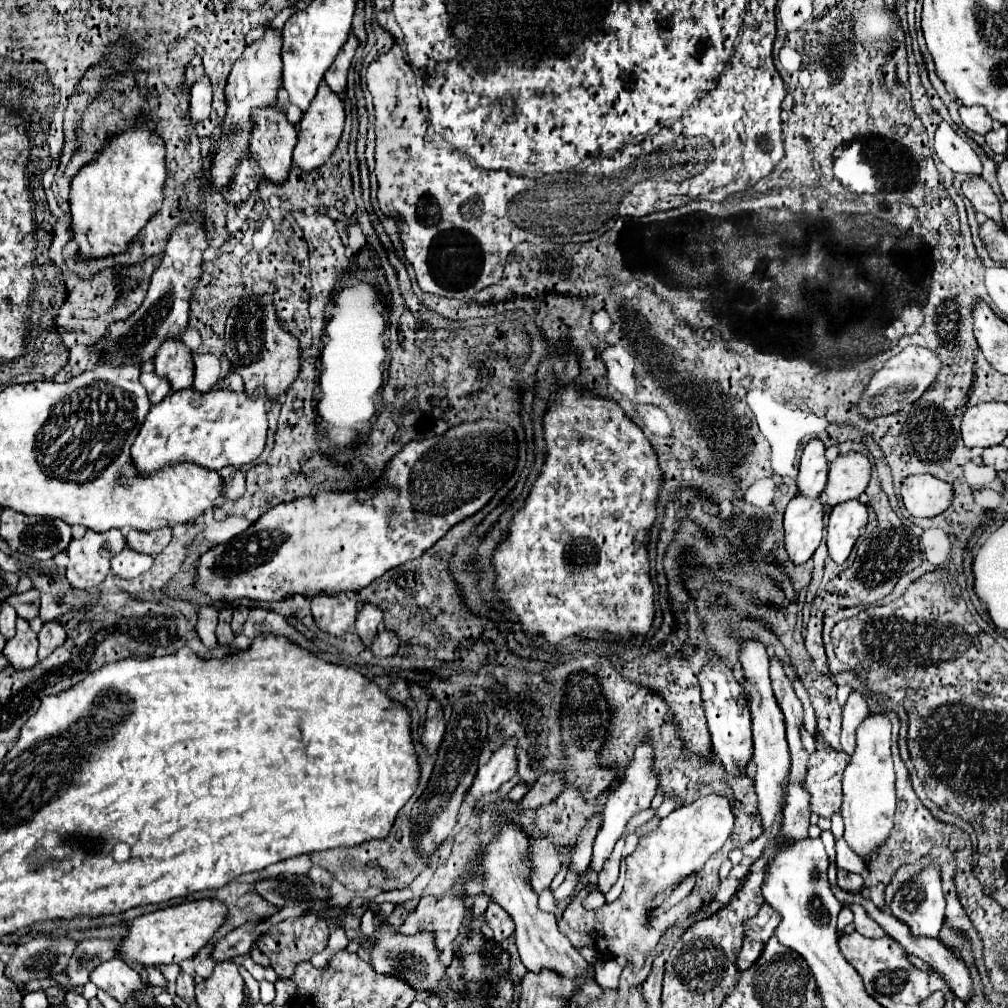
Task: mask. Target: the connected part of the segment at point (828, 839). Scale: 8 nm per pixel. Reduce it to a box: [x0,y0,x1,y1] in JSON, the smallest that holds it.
[820,830,836,865]

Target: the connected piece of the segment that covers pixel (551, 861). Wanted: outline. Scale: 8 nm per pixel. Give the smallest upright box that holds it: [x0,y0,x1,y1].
[528,837,562,895]

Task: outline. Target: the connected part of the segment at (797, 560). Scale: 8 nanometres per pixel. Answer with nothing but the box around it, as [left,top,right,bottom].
[784,495,822,565]

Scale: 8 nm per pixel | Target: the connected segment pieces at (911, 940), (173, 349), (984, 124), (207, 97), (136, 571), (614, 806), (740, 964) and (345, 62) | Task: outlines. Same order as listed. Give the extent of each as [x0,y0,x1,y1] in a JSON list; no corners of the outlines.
[[832,887,972,1001],[154,341,194,391],[960,107,992,135],[188,77,212,123],[112,547,154,579],[590,743,658,873],[736,939,764,971],[324,35,358,95]]

